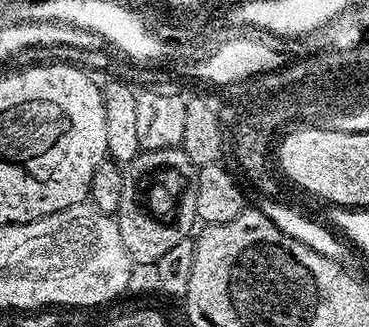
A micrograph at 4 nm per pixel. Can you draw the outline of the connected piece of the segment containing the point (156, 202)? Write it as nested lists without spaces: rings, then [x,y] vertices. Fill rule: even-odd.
[[[180,147],[142,151],[128,164],[123,201],[119,201],[115,218],[119,237],[123,237],[123,245],[127,245],[134,264],[156,265],[167,249],[194,234],[199,223],[195,209],[196,188],[197,169]],[[169,159],[177,160],[172,163]]]

